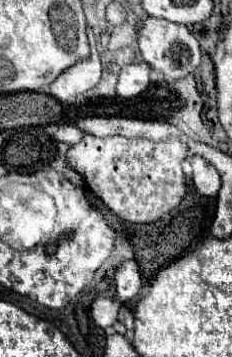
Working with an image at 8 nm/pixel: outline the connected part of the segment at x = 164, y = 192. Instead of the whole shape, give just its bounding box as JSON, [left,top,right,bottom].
[68,134,186,224]

